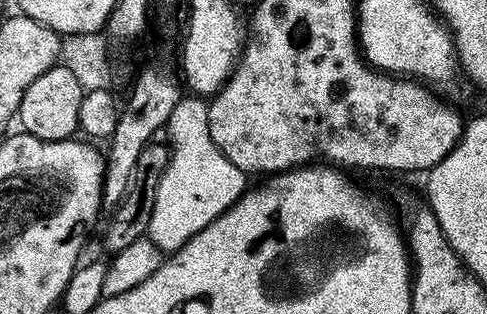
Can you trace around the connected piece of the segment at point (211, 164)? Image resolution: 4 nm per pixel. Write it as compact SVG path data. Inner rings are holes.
M204 98L180 99L175 109L171 109L168 131L169 160L155 193L155 205L151 209L147 232L148 239L162 253L172 253L185 247L191 237L207 229L211 221L238 203L247 190L245 172L231 165L231 161L223 157L219 145L211 141L209 105Z

